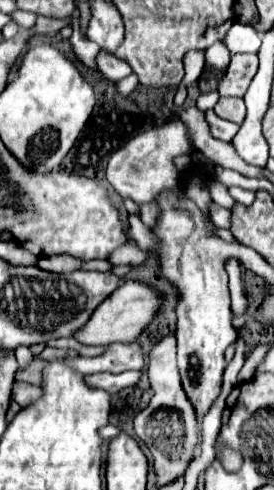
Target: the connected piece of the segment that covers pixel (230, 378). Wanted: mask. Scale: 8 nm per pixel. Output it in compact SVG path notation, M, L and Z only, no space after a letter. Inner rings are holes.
M237 339L237 351L235 351L235 357L233 357L233 361L225 367L225 373L223 373L223 387L221 387L221 399L227 399L227 395L231 393L231 389L237 385L237 373L239 373L239 369L243 367L243 363L245 363L245 351L247 351L247 347L245 347L245 343L241 341L241 339Z

